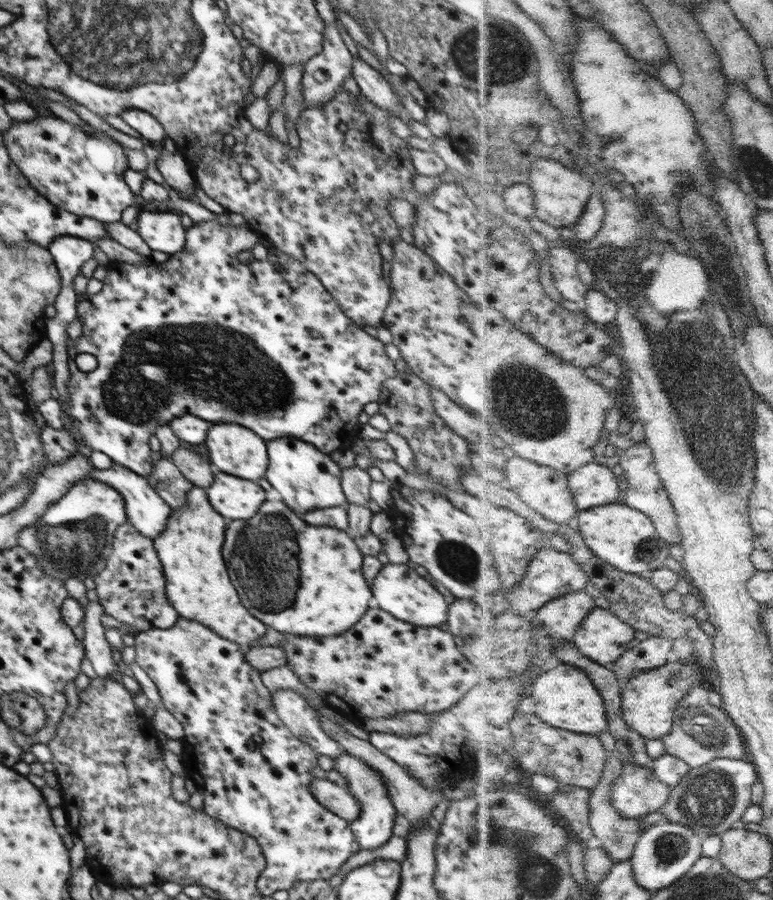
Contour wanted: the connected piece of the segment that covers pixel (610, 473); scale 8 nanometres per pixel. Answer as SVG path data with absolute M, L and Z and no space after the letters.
M588 463L569 475L570 489L580 509L590 510L596 506L615 503L620 496L619 476L606 464Z

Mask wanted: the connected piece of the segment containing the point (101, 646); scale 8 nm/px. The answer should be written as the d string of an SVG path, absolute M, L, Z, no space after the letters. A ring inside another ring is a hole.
M91 600L84 610L83 626L85 635L83 645L85 656L89 658L98 677L104 678L120 672L114 648L106 641L104 635L105 626L101 621L101 616L105 613L104 607L99 601L92 602Z

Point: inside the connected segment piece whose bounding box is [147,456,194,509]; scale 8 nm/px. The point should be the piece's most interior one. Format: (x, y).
(166, 479)

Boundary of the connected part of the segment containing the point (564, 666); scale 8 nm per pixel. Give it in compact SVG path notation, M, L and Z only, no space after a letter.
M562 661L558 667L535 679L529 695L532 699L532 713L558 728L600 736L609 730L610 720L605 697L596 686L583 668Z

